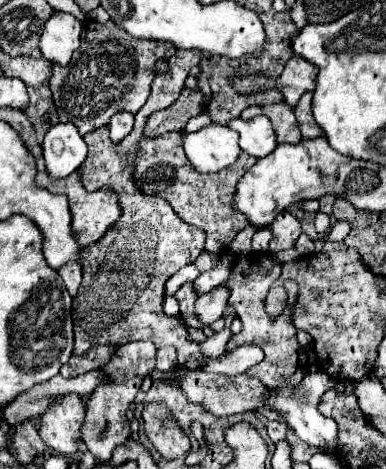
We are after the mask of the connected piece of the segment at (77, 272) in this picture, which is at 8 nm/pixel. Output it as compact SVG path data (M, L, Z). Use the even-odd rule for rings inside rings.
M68 263L68 265L60 267L58 273L60 273L60 277L64 279L66 289L70 291L70 295L76 297L76 291L78 291L80 281L82 281L82 267L80 267L80 263Z

